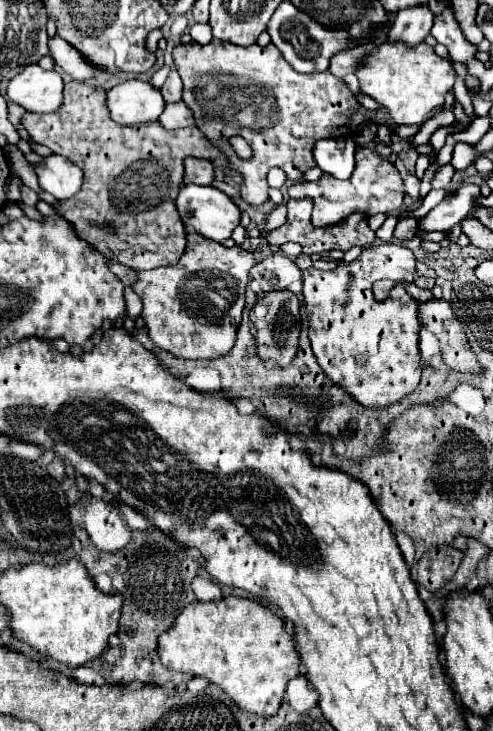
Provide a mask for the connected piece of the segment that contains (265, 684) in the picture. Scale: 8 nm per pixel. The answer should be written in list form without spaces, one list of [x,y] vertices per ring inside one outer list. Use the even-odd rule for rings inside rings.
[[[222,597],[218,601],[210,601],[210,603],[202,603],[202,601],[194,601],[190,605],[186,605],[186,609],[178,615],[178,621],[166,629],[166,633],[162,633],[162,637],[158,637],[158,657],[162,661],[164,667],[172,669],[172,671],[182,671],[182,673],[190,673],[190,675],[198,675],[198,677],[206,677],[210,683],[218,685],[234,703],[240,711],[244,713],[256,713],[256,715],[274,715],[282,703],[282,697],[284,697],[284,691],[286,691],[286,683],[296,677],[300,673],[300,657],[298,657],[298,651],[296,651],[296,643],[294,643],[294,637],[286,631],[286,625],[284,621],[274,615],[270,609],[262,607],[260,603],[252,601],[252,599],[244,599],[244,597]]]

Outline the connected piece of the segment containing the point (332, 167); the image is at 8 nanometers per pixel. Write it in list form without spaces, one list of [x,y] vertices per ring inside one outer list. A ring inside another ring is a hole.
[[[352,137],[320,139],[314,145],[314,161],[324,173],[336,179],[348,179],[354,169],[354,151],[356,143]]]

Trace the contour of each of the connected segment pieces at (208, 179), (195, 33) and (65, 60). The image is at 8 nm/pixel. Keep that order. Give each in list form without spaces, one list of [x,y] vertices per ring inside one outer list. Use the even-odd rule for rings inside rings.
[[[188,157],[186,163],[186,175],[184,175],[184,183],[196,183],[196,185],[212,185],[212,181],[216,179],[214,175],[214,165],[206,159],[196,159],[196,157]]]
[[[208,23],[205,24],[195,24],[190,29],[190,35],[196,43],[200,45],[206,45],[210,39],[212,39],[212,29]]]
[[[58,35],[50,39],[50,55],[54,57],[54,63],[58,65],[58,69],[68,73],[76,81],[90,81],[100,73],[104,73],[102,69],[86,61],[86,57],[78,53],[78,49],[74,49],[68,41],[64,41]]]

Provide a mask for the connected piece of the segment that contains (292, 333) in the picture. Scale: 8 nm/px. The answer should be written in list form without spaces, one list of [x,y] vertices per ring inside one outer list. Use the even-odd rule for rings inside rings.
[[[292,291],[262,293],[250,311],[250,321],[256,327],[254,339],[256,339],[258,357],[266,363],[276,363],[280,367],[290,365],[290,361],[298,353],[298,341],[300,341],[300,329],[302,329],[298,297]]]

